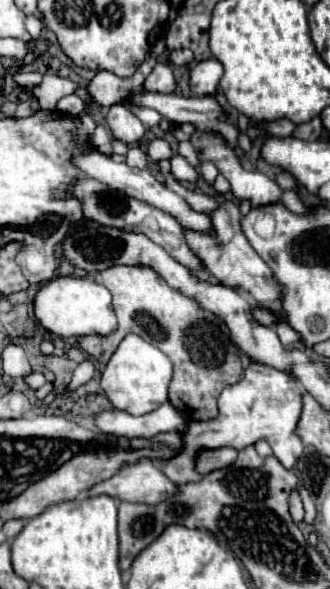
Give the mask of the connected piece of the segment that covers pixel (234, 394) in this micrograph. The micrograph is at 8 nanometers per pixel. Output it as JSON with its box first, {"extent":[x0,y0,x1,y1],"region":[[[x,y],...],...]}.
{"extent":[160,363,302,483],"region":[[[252,363],[244,377],[228,387],[228,391],[220,393],[218,417],[212,421],[190,421],[182,431],[182,451],[172,459],[160,463],[164,475],[172,483],[200,481],[202,475],[196,471],[196,457],[202,449],[244,449],[254,445],[260,439],[266,439],[274,451],[274,457],[286,467],[292,469],[296,459],[302,455],[302,441],[294,435],[294,427],[298,421],[298,413],[302,409],[302,387],[288,373],[278,371],[268,365]]]}

